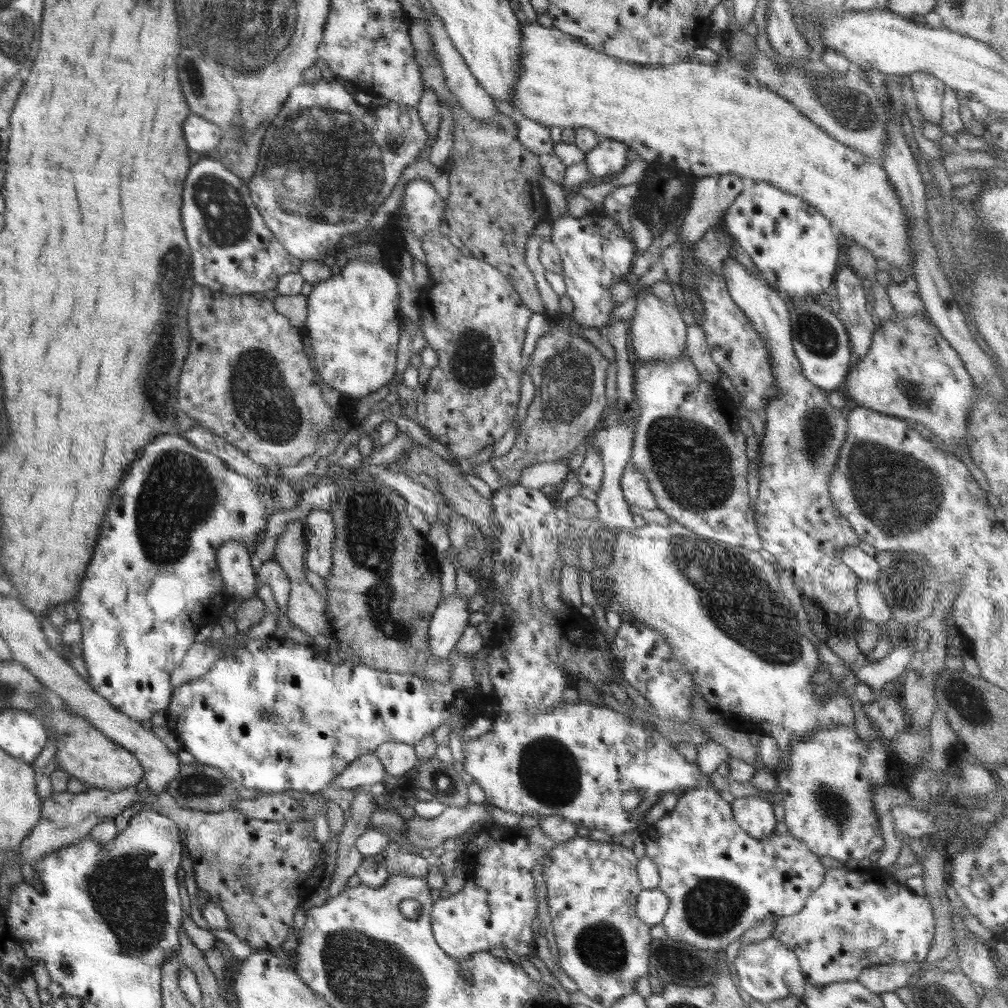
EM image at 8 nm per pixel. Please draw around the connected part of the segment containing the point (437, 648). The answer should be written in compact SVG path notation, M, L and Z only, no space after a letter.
M457 591L440 603L431 618L428 649L436 657L447 659L468 626L468 602Z

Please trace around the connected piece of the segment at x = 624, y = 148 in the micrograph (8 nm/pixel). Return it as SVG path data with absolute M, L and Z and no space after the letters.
M600 139L594 149L585 153L586 166L592 177L621 172L628 167L632 151L627 144L614 139Z

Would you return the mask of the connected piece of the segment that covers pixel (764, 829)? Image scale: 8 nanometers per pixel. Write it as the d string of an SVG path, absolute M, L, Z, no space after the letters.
M746 796L731 803L733 818L740 828L759 840L775 833L777 821L773 804L762 796Z

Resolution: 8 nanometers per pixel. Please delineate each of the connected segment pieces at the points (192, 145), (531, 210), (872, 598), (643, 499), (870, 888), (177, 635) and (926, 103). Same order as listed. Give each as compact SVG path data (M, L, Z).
M190 114L182 126L188 148L194 152L211 154L221 141L224 129L201 116Z
M411 21L409 30L414 58L422 74L423 88L433 91L441 104L448 104L454 116L454 143L446 167L450 187L443 217L474 258L497 268L510 281L528 309L533 313L542 313L545 305L534 275L525 261L528 238L535 226L548 220L549 216L542 190L544 176L538 163L539 155L518 141L517 119L510 119L498 112L492 121L474 121L472 115L462 109L458 99L447 89L443 70L424 21Z
M859 578L859 586L856 588L858 606L862 611L862 618L874 620L882 629L893 619L892 608L884 599L883 592L876 583L867 582Z
M632 462L626 466L620 479L620 486L623 497L628 504L636 506L636 508L646 508L654 510L658 508L656 504L656 496L652 494L644 476L638 472L638 469Z
M830 868L801 912L778 918L772 937L794 951L806 983L817 986L856 981L864 969L882 964L924 961L934 928L929 898L912 893L905 882L880 870L873 876L865 869Z
M169 433L168 435L160 435L154 438L152 444L148 444L142 448L142 454L130 466L128 472L124 472L124 480L122 486L118 486L118 504L114 504L114 508L110 508L110 524L106 524L104 528L105 539L102 544L98 544L98 556L92 556L90 566L90 576L86 576L86 588L80 588L80 592L76 594L76 598L72 600L70 606L71 616L81 624L80 641L82 642L82 654L84 666L89 672L89 684L99 694L106 698L118 709L118 712L126 714L135 721L149 720L156 712L166 711L170 700L174 695L174 688L170 683L170 674L177 670L182 660L188 652L189 646L195 642L196 633L202 625L212 625L218 623L218 619L226 606L230 602L235 602L233 597L224 583L220 580L217 569L216 552L226 542L234 540L238 544L242 544L244 548L256 545L262 532L267 529L268 519L275 512L283 511L284 509L292 509L298 504L307 485L294 489L294 484L286 480L265 481L259 482L249 479L247 476L238 474L234 469L231 469L224 460L220 457L206 451L202 451L194 446L188 439L181 434Z
M924 72L909 74L912 92L925 122L940 125L942 120L942 102L946 86L938 78Z

